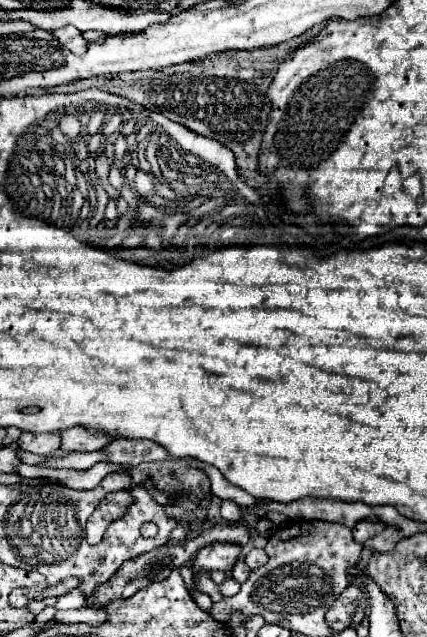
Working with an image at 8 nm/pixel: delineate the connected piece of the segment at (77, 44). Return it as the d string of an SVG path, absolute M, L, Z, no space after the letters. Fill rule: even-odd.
M62 27L52 31L52 35L64 45L68 47L72 53L76 55L84 55L84 47L86 47L86 39L82 37L82 33L76 27Z

